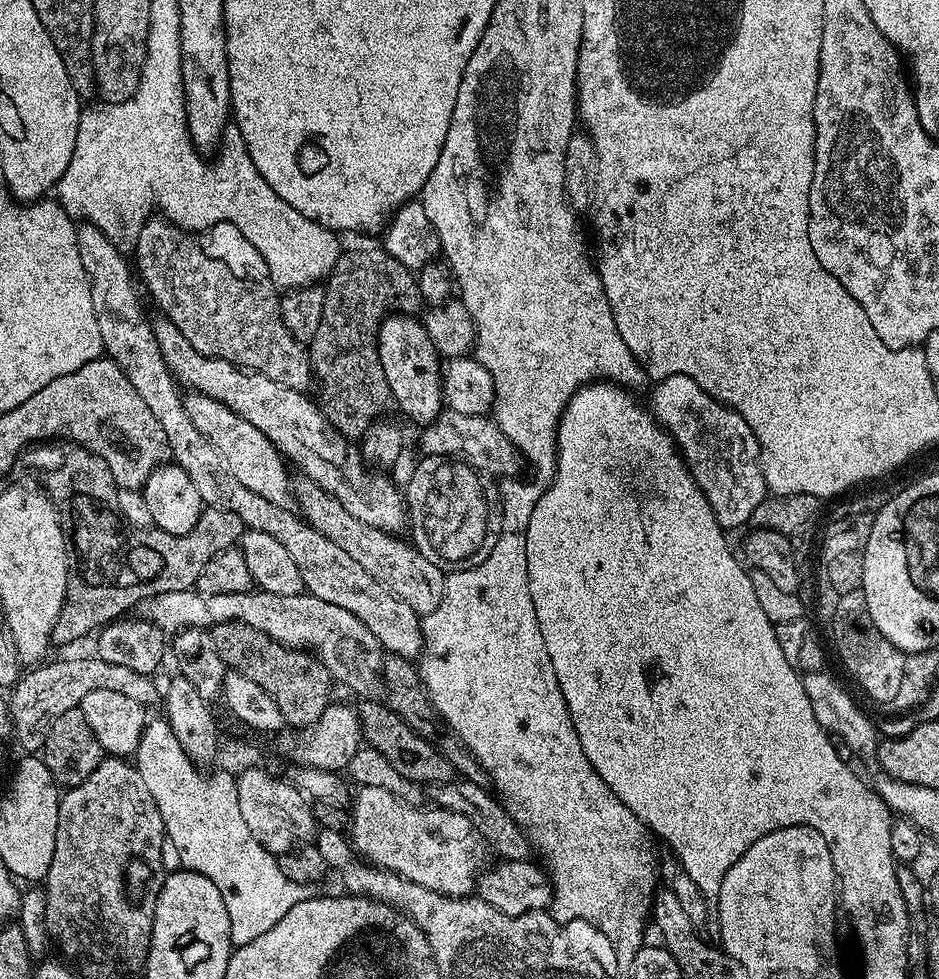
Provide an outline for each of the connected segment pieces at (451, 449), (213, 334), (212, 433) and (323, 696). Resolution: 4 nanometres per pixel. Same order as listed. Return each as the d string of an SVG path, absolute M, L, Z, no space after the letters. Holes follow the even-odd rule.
M451 410L441 411L438 418L423 425L420 436L420 448L428 458L455 458L472 465L477 472L488 478L508 478L519 464L522 464L520 451L502 434L495 419L487 415L471 416L458 414ZM440 456L440 457L436 457ZM496 476L496 477L492 477Z
M151 218L141 226L134 247L134 268L139 279L142 284L144 279L149 294L164 311L161 313L172 320L178 330L182 330L186 342L190 342L194 350L249 372L260 372L266 378L274 378L274 382L282 382L282 386L290 386L290 390L307 393L308 387L313 387L312 361L308 358L308 348L286 328L280 313L281 297L270 278L270 270L262 254L254 250L252 242L244 237L242 230L233 224L213 224L205 231L190 232L165 218Z
M189 391L184 396L184 405L186 414L190 414L190 422L194 422L198 431L215 446L230 474L234 474L234 478L238 478L246 490L254 490L254 494L262 494L262 498L283 508L293 503L294 488L290 480L288 484L289 465L281 452L268 441L266 434L258 430L258 426L250 426L246 418L234 414L234 410L201 392Z
M242 622L217 624L210 635L225 665L231 671L250 678L250 682L258 682L258 686L262 686L262 690L284 715L285 725L293 724L293 729L299 730L322 718L322 710L326 710L330 702L331 696L328 695L332 692L334 681L326 666L322 666L322 662L312 653L282 646L274 642L274 638L262 634L262 630L254 630L254 626Z

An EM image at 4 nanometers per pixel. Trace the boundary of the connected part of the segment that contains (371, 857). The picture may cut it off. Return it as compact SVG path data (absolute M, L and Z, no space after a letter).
M378 786L360 788L357 793L350 804L350 843L367 863L412 880L418 886L426 886L426 890L434 890L438 894L473 895L476 881L486 868L484 859L490 856L490 852L470 818L445 808L407 804L394 798L390 790L378 790Z

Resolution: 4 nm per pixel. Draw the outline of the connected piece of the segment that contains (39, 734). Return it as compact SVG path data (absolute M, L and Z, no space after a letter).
M99 658L92 660L56 660L53 664L41 663L25 671L16 681L10 692L10 711L12 714L11 735L28 754L36 754L43 749L44 734L58 714L66 710L79 708L82 698L94 690L118 690L126 698L134 698L142 706L159 705L162 700L161 689L156 689L152 676L138 674L138 670L129 670L126 666L114 666Z

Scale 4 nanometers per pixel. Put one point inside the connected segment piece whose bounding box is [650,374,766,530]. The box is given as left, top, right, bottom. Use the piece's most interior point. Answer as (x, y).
(721, 451)

